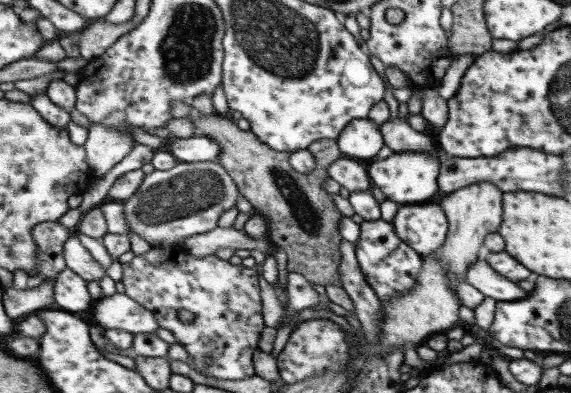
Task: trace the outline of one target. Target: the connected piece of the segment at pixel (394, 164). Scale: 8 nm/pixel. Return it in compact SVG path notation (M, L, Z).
M392 153L384 161L376 161L366 166L367 175L372 186L380 189L386 200L398 205L429 203L430 197L436 195L436 175L438 159L428 153Z

